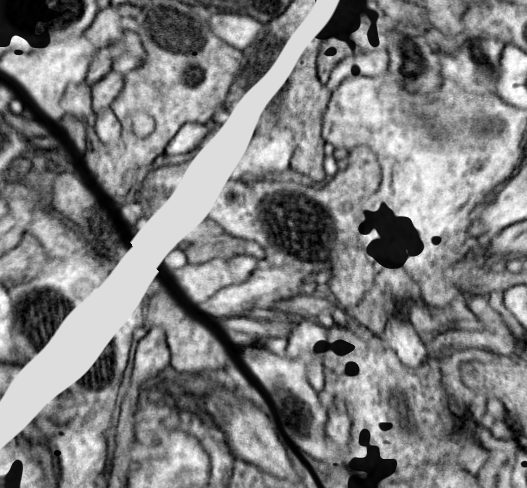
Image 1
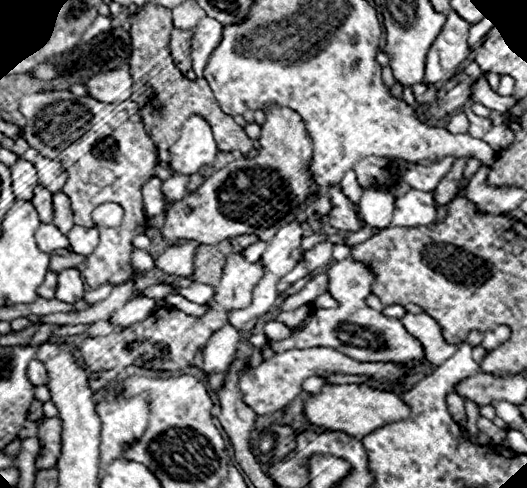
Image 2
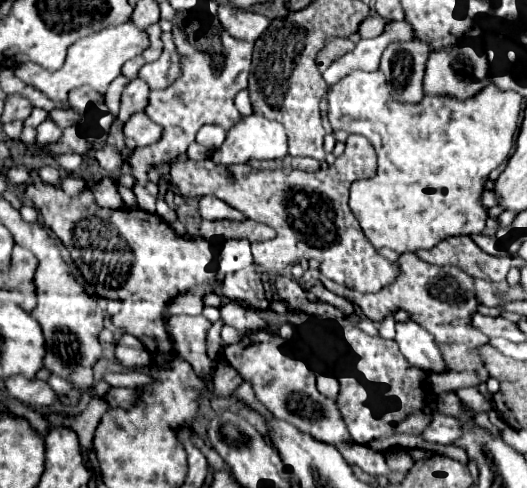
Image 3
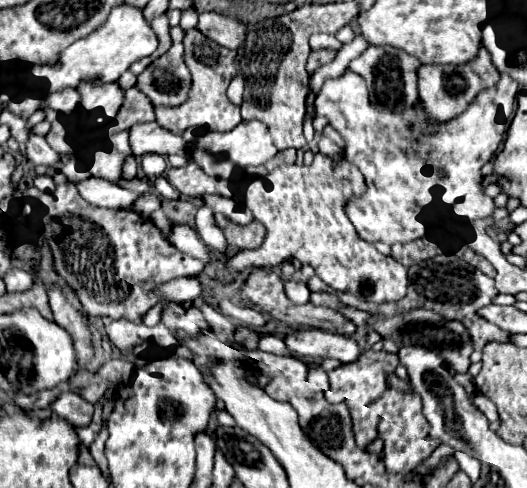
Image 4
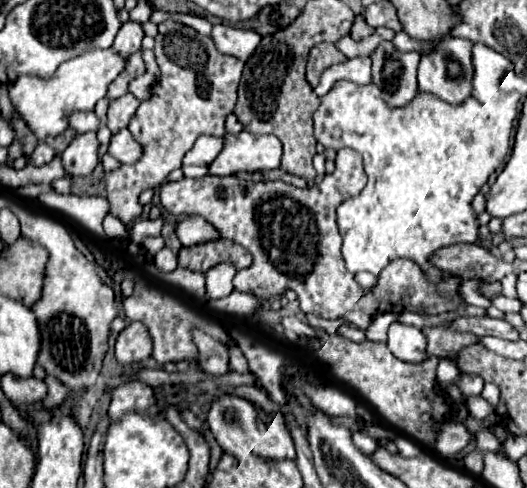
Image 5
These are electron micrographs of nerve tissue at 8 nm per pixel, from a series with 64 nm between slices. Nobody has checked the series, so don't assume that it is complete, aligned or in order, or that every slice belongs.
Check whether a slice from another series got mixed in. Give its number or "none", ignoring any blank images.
none

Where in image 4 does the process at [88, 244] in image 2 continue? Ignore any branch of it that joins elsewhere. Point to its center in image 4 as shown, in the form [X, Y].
[148, 138]

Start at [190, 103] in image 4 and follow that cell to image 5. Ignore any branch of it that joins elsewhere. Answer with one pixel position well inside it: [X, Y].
[198, 91]

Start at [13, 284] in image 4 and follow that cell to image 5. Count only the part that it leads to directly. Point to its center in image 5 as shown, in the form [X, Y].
[9, 226]

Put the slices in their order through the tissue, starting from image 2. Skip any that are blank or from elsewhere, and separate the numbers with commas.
2, 1, 5, 3, 4

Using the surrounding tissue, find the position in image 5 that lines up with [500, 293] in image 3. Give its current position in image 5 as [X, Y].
[499, 296]

